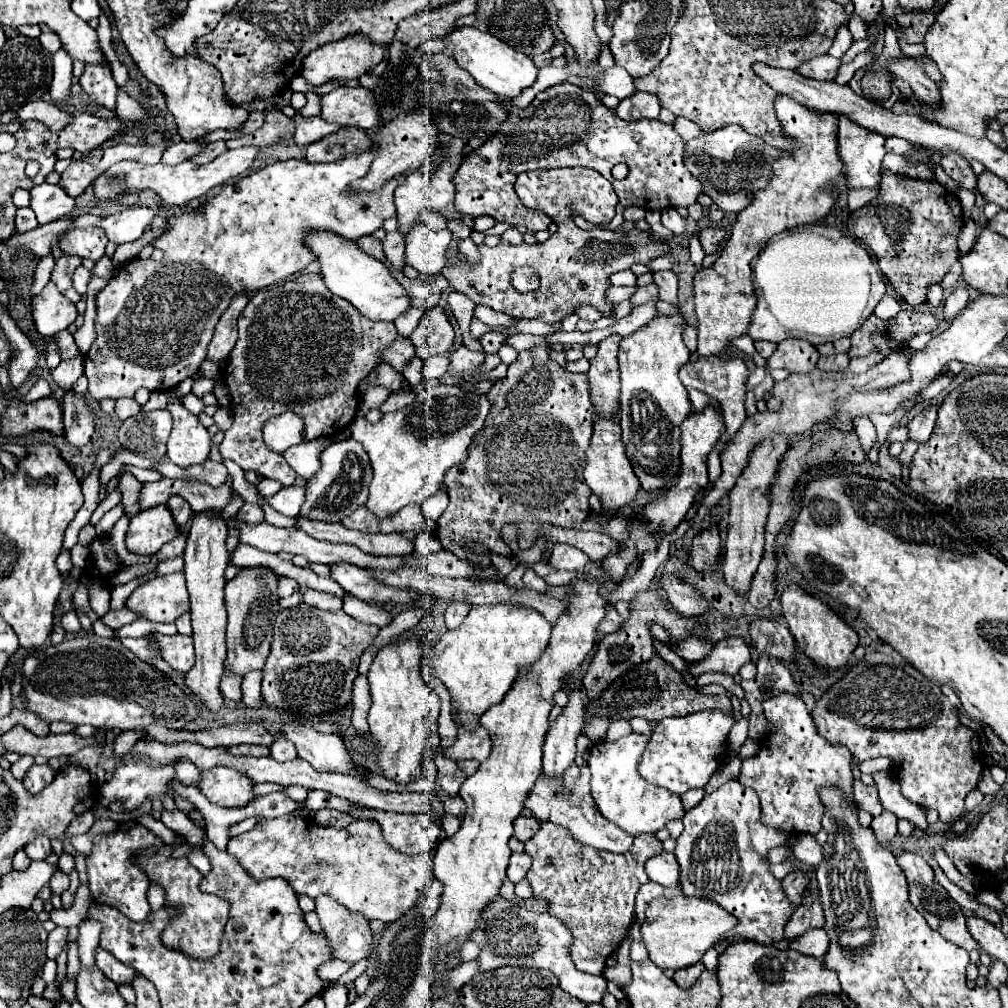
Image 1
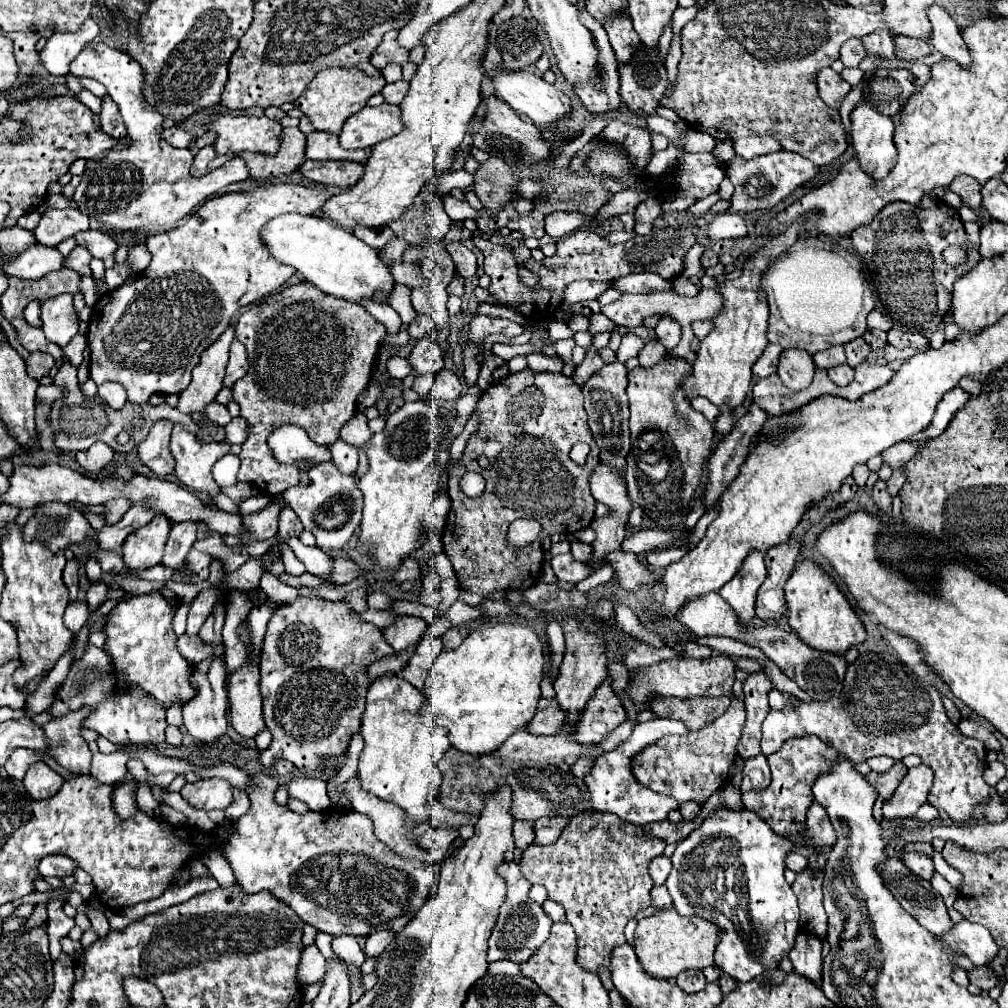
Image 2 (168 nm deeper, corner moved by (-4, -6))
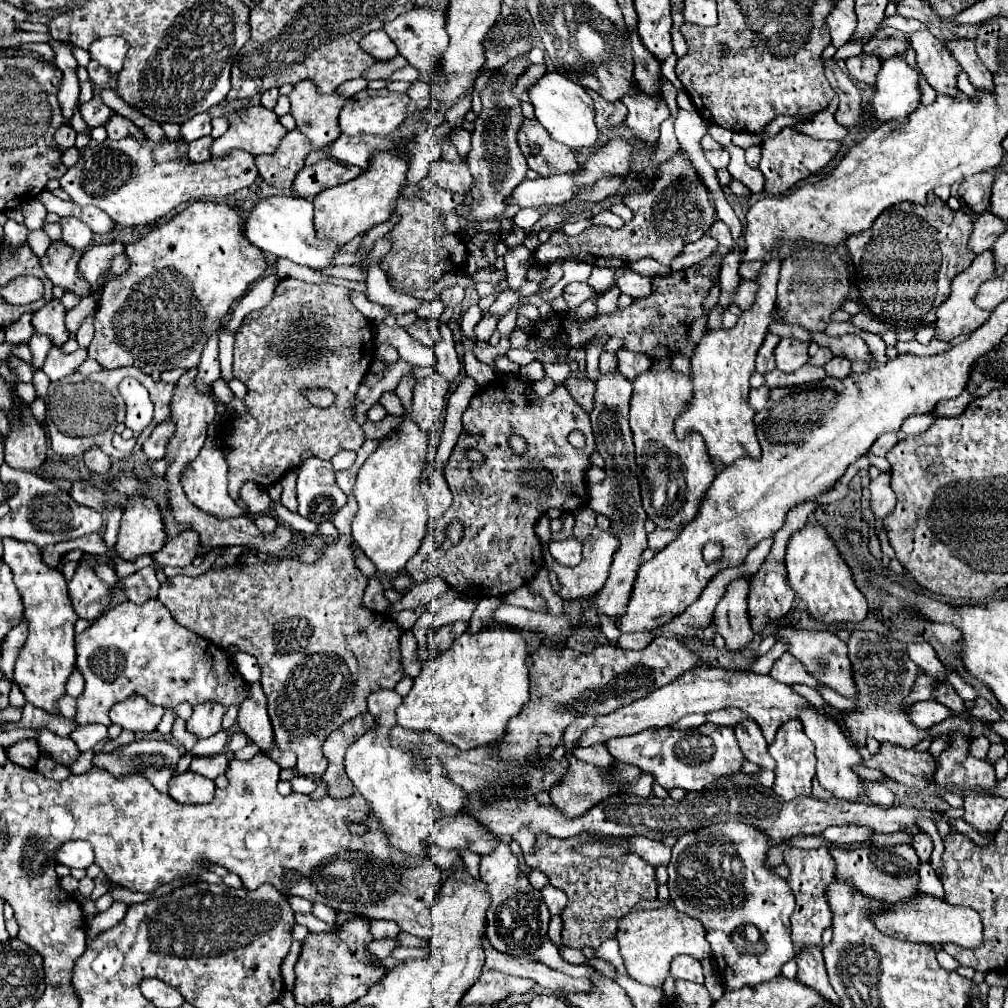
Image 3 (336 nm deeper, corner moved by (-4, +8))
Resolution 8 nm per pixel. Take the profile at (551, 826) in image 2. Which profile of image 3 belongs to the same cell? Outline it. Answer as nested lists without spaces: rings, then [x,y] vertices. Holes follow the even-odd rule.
[[[566,750],[566,757],[569,760],[569,765],[573,767],[571,769],[571,779],[569,783],[563,783],[559,785],[559,789],[551,789],[551,805],[565,817],[579,817],[583,815],[585,811],[589,811],[593,805],[597,805],[597,801],[613,795],[613,793],[619,793],[621,785],[627,783],[627,781],[633,781],[633,777],[639,777],[641,775],[641,769],[635,769],[633,765],[623,765],[623,763],[615,763],[615,775],[613,777],[603,777],[593,765],[587,765],[587,763],[581,763],[581,761],[575,761],[575,756]]]

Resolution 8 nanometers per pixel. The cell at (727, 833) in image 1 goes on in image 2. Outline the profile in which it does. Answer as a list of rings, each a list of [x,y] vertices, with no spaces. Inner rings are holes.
[[[719,809],[711,813],[711,817],[687,839],[683,839],[671,857],[673,869],[665,881],[665,887],[673,897],[675,911],[685,917],[695,915],[705,921],[711,921],[719,929],[715,965],[739,983],[751,981],[763,971],[779,967],[781,959],[787,957],[787,953],[795,945],[795,937],[799,933],[799,907],[793,889],[783,877],[785,857],[787,853],[791,853],[791,849],[793,843],[777,835],[753,811]]]

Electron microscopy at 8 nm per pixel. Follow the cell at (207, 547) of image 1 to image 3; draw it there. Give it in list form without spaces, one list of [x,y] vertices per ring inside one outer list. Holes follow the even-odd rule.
[[[207,701],[193,707],[193,715],[187,721],[187,729],[195,733],[197,737],[211,737],[217,731],[221,731],[221,719],[225,715],[227,707]]]

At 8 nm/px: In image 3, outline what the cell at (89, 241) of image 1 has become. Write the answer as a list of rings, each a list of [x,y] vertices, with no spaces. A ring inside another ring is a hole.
[[[55,241],[49,245],[47,253],[41,257],[41,267],[45,275],[53,281],[53,285],[63,287],[65,291],[75,291],[77,295],[89,295],[89,283],[79,279],[79,261],[83,251],[69,247],[63,241]]]

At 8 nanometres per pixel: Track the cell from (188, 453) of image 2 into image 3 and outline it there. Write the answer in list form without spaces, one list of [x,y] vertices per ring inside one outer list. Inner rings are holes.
[[[207,439],[205,441],[199,455],[181,473],[181,483],[183,483],[183,489],[187,493],[187,499],[193,505],[197,505],[199,509],[203,509],[205,513],[211,513],[211,515],[215,515],[219,519],[243,515],[243,509],[237,507],[237,503],[227,493],[227,461],[223,457],[219,439]]]

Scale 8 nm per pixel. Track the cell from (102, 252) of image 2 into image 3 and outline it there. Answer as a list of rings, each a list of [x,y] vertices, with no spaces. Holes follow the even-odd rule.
[[[65,217],[59,219],[63,225],[63,241],[75,249],[87,249],[93,241],[93,231],[89,229],[89,225],[85,225],[83,221],[75,219],[75,217]]]

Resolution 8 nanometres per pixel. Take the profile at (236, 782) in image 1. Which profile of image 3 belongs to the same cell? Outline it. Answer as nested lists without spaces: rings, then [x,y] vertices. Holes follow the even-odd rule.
[[[185,771],[169,781],[169,795],[177,803],[211,803],[215,797],[215,789],[215,781],[193,771]]]

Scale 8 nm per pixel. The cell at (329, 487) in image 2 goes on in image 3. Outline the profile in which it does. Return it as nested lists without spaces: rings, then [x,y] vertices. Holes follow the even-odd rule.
[[[309,457],[299,467],[297,501],[297,513],[315,523],[331,521],[331,515],[335,515],[347,503],[347,495],[339,489],[335,481],[331,461]]]

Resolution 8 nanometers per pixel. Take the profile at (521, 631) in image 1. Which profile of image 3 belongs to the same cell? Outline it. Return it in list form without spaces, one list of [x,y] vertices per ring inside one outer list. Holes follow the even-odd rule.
[[[483,627],[477,633],[463,633],[447,651],[437,653],[413,683],[413,689],[397,709],[397,723],[415,731],[433,731],[457,749],[475,749],[501,741],[509,719],[529,701],[529,647],[513,627]]]

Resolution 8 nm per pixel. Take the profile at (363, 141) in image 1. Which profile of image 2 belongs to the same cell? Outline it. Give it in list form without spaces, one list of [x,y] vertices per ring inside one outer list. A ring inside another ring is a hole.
[[[305,161],[301,175],[319,185],[333,185],[339,189],[353,187],[363,177],[363,165],[351,161]]]

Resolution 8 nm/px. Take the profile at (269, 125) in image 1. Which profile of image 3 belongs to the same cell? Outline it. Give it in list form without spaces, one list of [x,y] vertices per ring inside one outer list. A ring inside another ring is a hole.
[[[293,129],[283,137],[273,155],[259,155],[255,159],[259,175],[279,189],[291,189],[295,173],[303,167],[309,151],[311,143],[307,137],[299,129]]]

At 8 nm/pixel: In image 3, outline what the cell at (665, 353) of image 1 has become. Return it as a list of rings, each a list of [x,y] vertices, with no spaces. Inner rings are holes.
[[[671,367],[663,371],[649,369],[633,381],[629,425],[633,431],[637,453],[641,499],[647,517],[661,529],[687,525],[695,517],[705,491],[715,479],[715,471],[711,467],[707,447],[703,445],[703,437],[699,437],[699,433],[689,433],[683,441],[679,441],[673,431],[673,421],[683,409],[689,395],[689,375],[673,371]]]

